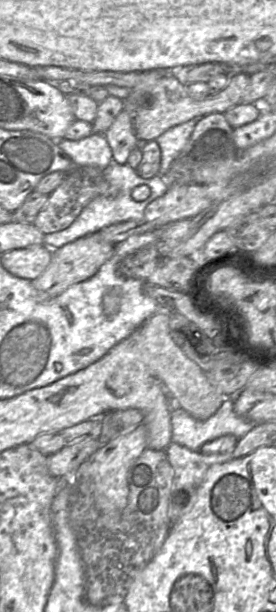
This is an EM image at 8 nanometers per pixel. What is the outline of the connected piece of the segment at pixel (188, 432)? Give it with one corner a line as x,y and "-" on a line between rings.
226,397
220,408
209,419
193,418
178,407
171,411
172,442
192,451
200,451
208,441
223,435
245,436
255,425
234,411
234,397

